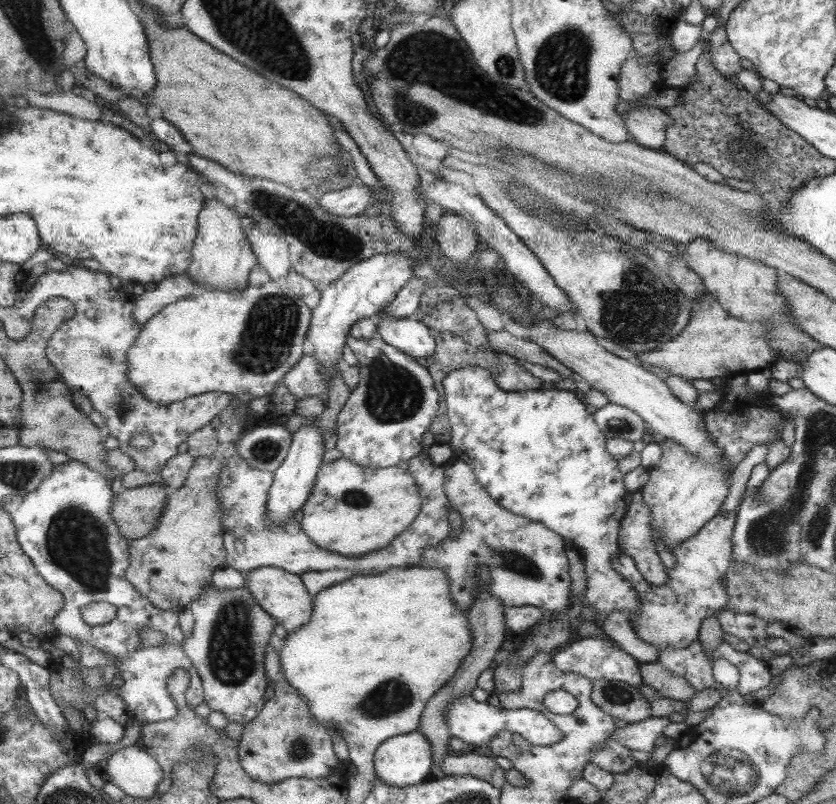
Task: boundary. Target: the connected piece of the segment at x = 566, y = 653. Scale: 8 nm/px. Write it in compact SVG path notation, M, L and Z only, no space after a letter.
M604 631L600 637L588 636L588 638L577 639L576 641L570 642L568 646L553 655L553 661L560 670L584 675L591 681L604 678L627 682L635 687L638 687L638 684L644 684L642 678L640 678L640 670L638 670L638 666L636 666L636 660L634 660L630 654L622 652L618 642L608 638L608 634L605 634Z

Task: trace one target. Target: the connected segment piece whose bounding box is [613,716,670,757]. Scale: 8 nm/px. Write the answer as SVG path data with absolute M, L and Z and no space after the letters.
M650 717L640 722L635 722L623 728L617 728L614 732L616 742L625 743L630 750L648 752L652 756L655 749L656 738L664 734L664 727L670 724L667 717Z

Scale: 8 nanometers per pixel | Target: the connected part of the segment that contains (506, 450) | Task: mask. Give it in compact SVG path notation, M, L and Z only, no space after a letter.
M470 366L460 370L450 372L445 378L444 387L446 391L446 404L448 406L447 416L451 424L449 445L453 453L453 461L468 463L476 472L481 485L485 487L489 494L497 499L506 510L513 511L514 514L524 515L534 522L545 524L550 530L557 531L564 538L575 541L583 554L585 573L587 575L587 591L584 593L585 605L590 606L595 612L610 613L613 610L630 609L638 613L641 603L638 599L638 590L628 578L618 574L614 570L613 558L620 552L620 522L627 510L627 502L624 502L624 482L622 482L622 472L618 469L618 459L606 452L606 435L602 433L597 424L596 416L592 416L586 408L586 404L578 402L572 391L559 390L552 387L540 390L526 391L504 391L497 386L496 380L489 370L481 367Z

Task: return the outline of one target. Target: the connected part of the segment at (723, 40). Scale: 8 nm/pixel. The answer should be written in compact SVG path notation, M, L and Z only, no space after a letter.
M720 23L706 37L706 41L709 42L710 46L710 58L714 58L718 71L722 75L733 79L742 70L742 66L740 65L741 55L734 50L733 45L729 42L725 25Z

